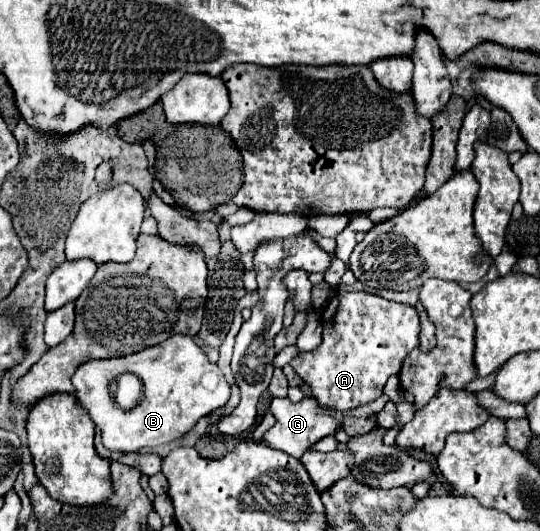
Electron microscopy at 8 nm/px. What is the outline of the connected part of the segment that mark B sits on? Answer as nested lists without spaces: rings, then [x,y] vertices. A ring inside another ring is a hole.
[[[173,335],[169,341],[143,349],[141,353],[85,361],[75,371],[73,385],[79,407],[83,407],[91,421],[101,429],[105,435],[105,447],[111,451],[137,453],[145,447],[169,443],[187,433],[203,415],[209,415],[213,409],[229,401],[229,385],[221,369],[209,363],[201,347],[187,335]],[[127,372],[142,380],[144,397],[139,405],[123,411],[109,393],[109,381]]]

